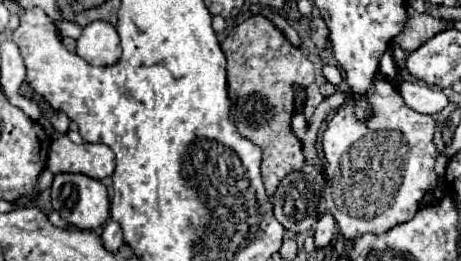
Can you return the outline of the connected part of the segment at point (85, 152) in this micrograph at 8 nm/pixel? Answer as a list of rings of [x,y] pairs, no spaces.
[[[66,135],[52,141],[46,167],[52,173],[86,173],[94,179],[104,179],[114,173],[114,151],[104,143],[72,143]]]

